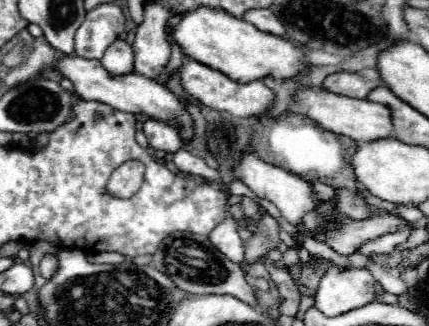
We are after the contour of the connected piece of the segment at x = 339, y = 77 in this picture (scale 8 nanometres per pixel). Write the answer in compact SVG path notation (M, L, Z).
M339 71L329 75L323 81L323 89L339 93L339 95L349 95L349 97L359 97L365 99L369 95L369 91L373 91L375 87L379 87L379 81L369 81L365 79L361 73L347 73L347 71Z

